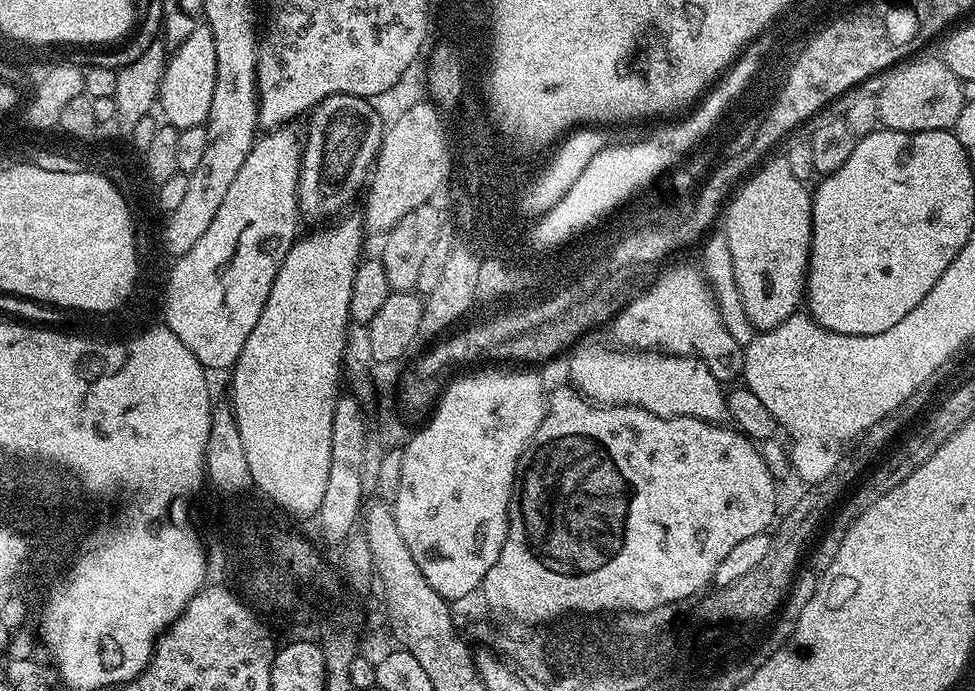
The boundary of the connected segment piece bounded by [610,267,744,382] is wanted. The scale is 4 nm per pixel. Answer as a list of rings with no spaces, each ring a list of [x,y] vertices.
[[[699,267],[668,268],[644,293],[628,301],[611,321],[615,343],[624,350],[664,350],[672,343],[680,354],[693,352],[708,367],[710,374],[727,382],[744,371],[744,350],[722,324],[722,314],[714,302],[714,294]]]

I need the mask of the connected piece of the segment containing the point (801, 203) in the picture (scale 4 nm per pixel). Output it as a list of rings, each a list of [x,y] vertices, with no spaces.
[[[782,158],[771,160],[757,167],[735,189],[722,212],[722,231],[726,242],[730,242],[738,294],[742,294],[746,318],[750,318],[758,330],[773,328],[797,315],[799,308],[796,307],[799,304],[801,307],[806,296],[808,259],[812,249],[809,185],[794,178],[790,166]]]

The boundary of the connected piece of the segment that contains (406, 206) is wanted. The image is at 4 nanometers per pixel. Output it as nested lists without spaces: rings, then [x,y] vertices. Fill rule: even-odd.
[[[432,102],[411,107],[402,118],[387,125],[380,153],[366,184],[362,223],[369,233],[386,234],[410,210],[429,203],[432,195],[449,182],[454,156],[448,153],[448,136],[444,133],[441,113]]]

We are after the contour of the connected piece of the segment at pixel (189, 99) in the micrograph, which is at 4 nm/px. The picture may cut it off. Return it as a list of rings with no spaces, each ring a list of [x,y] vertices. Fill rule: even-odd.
[[[203,23],[188,35],[186,42],[175,45],[167,57],[158,97],[159,111],[164,111],[163,119],[178,130],[204,124],[210,114],[210,101],[214,99],[217,74],[218,54],[214,54],[214,34],[207,23]]]

